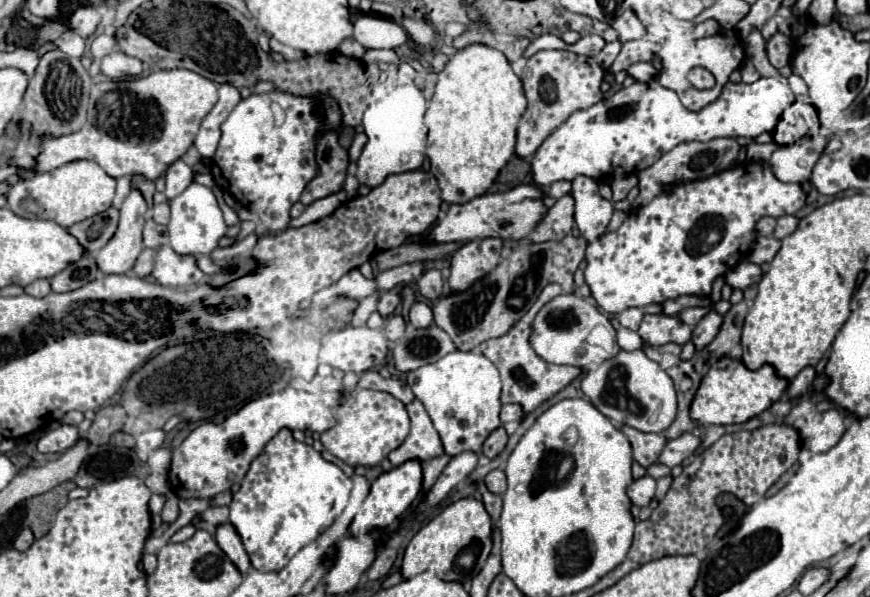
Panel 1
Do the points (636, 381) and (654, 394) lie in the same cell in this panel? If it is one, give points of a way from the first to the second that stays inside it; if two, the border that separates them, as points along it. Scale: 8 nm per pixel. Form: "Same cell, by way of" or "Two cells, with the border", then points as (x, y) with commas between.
Same cell, by way of (646, 384)

